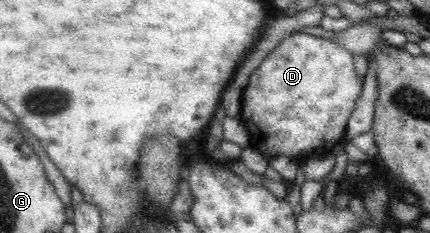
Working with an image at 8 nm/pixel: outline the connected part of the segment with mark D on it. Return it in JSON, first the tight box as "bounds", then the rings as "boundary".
{"bounds":[239,32,363,161],"boundary":[[[293,32],[264,58],[254,70],[243,91],[239,118],[248,131],[250,146],[259,150],[268,160],[287,156],[295,161],[316,158],[332,152],[345,139],[347,122],[361,95],[363,80],[356,74],[354,55],[332,39],[304,32]]]}

